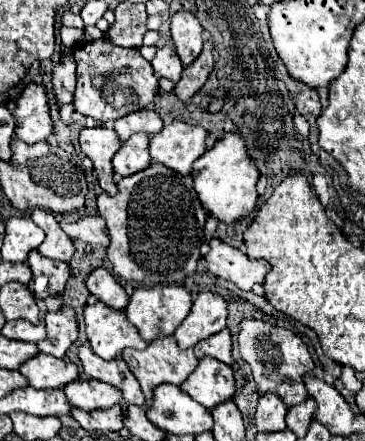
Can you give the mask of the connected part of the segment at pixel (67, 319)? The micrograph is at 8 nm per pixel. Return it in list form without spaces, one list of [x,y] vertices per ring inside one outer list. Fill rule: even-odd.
[[[61,306],[57,312],[47,312],[45,328],[47,328],[47,338],[37,344],[39,350],[55,358],[65,358],[65,352],[77,340],[75,310],[71,310],[69,306]]]

